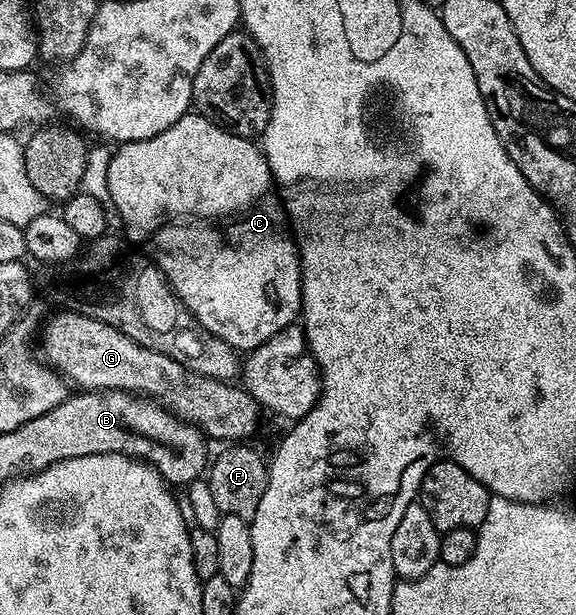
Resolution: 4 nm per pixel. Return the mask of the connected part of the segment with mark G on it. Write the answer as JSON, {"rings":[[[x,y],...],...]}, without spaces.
{"rings":[[[72,311],[57,312],[61,313],[44,322],[39,349],[49,368],[57,370],[66,382],[77,384],[78,390],[118,389],[148,397],[181,420],[196,425],[206,438],[225,441],[221,443],[244,442],[256,431],[262,406],[240,384],[199,375],[166,353],[135,343],[123,331],[99,319]]]}

